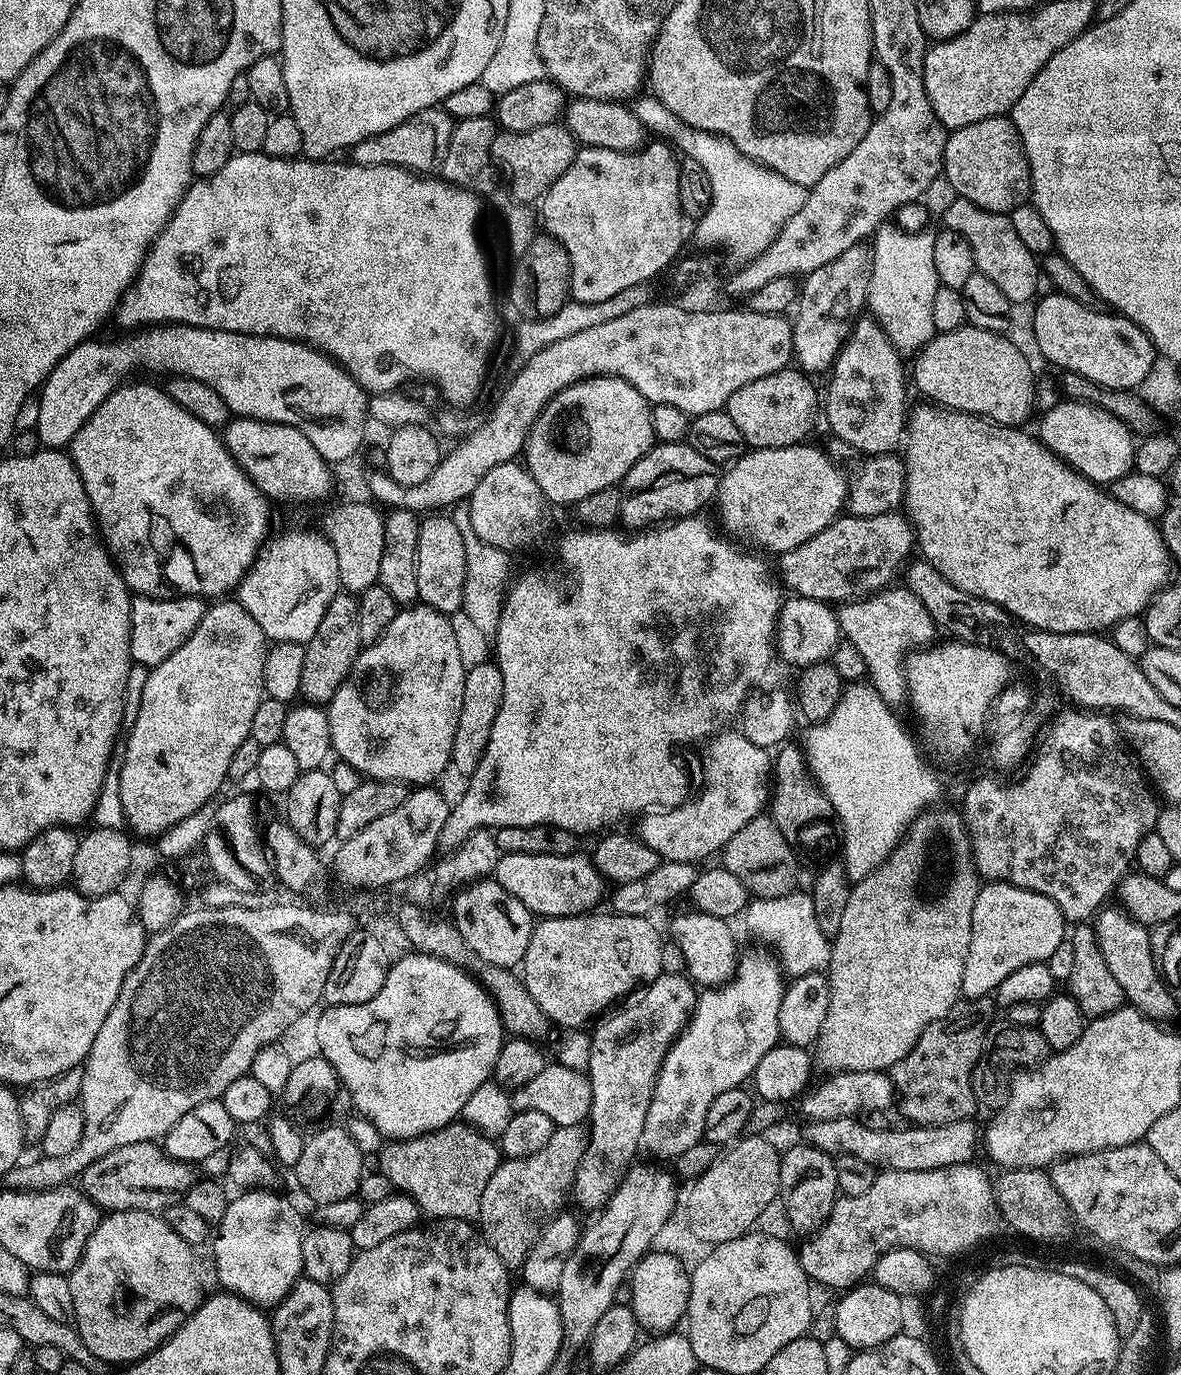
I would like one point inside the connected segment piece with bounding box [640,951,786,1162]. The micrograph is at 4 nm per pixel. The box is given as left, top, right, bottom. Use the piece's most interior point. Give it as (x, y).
(732, 1026)

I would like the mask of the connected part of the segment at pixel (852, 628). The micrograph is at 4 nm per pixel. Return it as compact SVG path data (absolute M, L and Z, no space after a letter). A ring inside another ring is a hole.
M906 586L896 587L881 588L863 598L841 603L838 608L843 639L849 640L862 653L867 679L890 706L896 706L906 696L902 665L905 658L913 650L931 645L938 635L937 626L930 618L926 606L922 606L922 602L918 602L918 598L914 598Z

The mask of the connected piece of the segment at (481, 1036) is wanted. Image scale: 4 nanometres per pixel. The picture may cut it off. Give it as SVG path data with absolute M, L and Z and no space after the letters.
M411 954L404 956L400 961L393 963L386 974L386 982L382 982L382 990L370 998L370 1002L362 1002L358 1006L338 1006L337 1004L325 1007L321 1017L317 1020L318 1046L320 1055L325 1056L330 1066L336 1072L336 1079L348 1091L352 1104L381 1132L388 1136L389 1141L409 1140L415 1136L425 1136L427 1132L433 1132L439 1128L453 1123L463 1113L466 1106L466 1098L478 1090L478 1086L489 1083L492 1080L494 1062L498 1062L498 1050L502 1050L506 1033L504 1023L500 1020L498 1010L492 999L488 997L488 991L480 985L475 976L464 969L454 966L445 960L439 960L433 956Z

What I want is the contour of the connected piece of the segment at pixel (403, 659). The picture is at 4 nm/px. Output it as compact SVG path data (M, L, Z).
M423 602L401 607L383 634L373 644L361 648L348 676L326 705L333 753L364 778L399 780L409 786L435 781L432 779L442 775L452 759L454 730L462 710L464 674L449 617Z

